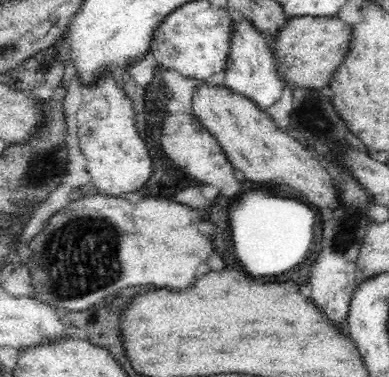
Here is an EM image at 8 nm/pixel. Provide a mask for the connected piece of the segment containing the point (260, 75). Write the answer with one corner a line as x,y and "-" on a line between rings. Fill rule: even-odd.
233,18
229,35
229,55
225,70
225,86
234,94
251,99
260,109
268,109
280,99
284,91
284,81
281,81
273,59
273,51
266,37
248,19

